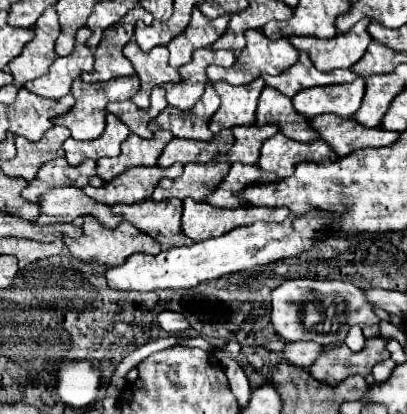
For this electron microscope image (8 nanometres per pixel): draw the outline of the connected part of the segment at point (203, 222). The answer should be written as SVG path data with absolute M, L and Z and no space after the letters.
M193 198L183 200L183 232L193 240L205 240L211 236L223 236L237 226L253 224L255 220L283 222L289 216L285 208L229 208L221 210L209 206L207 202L193 202Z

